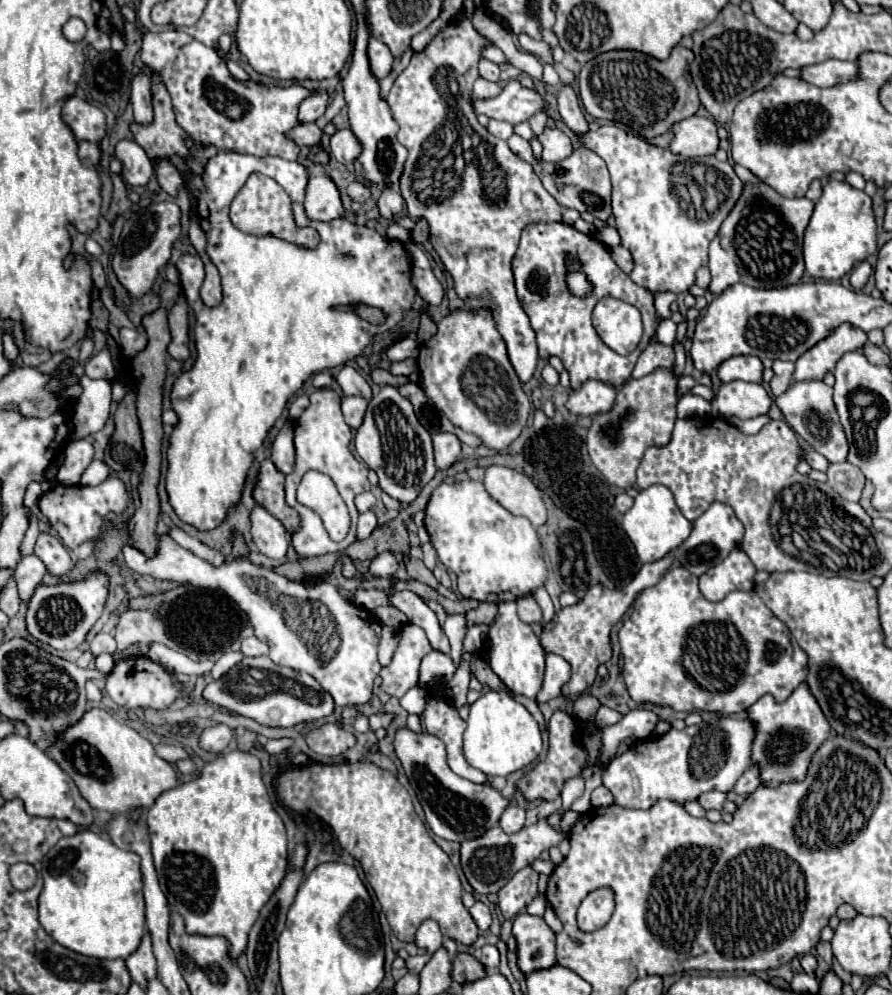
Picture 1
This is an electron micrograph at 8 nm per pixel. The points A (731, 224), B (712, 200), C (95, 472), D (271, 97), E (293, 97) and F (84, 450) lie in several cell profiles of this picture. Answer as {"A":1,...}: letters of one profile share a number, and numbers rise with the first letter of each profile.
{"A":1,"B":2,"C":3,"D":4,"E":4,"F":5}

